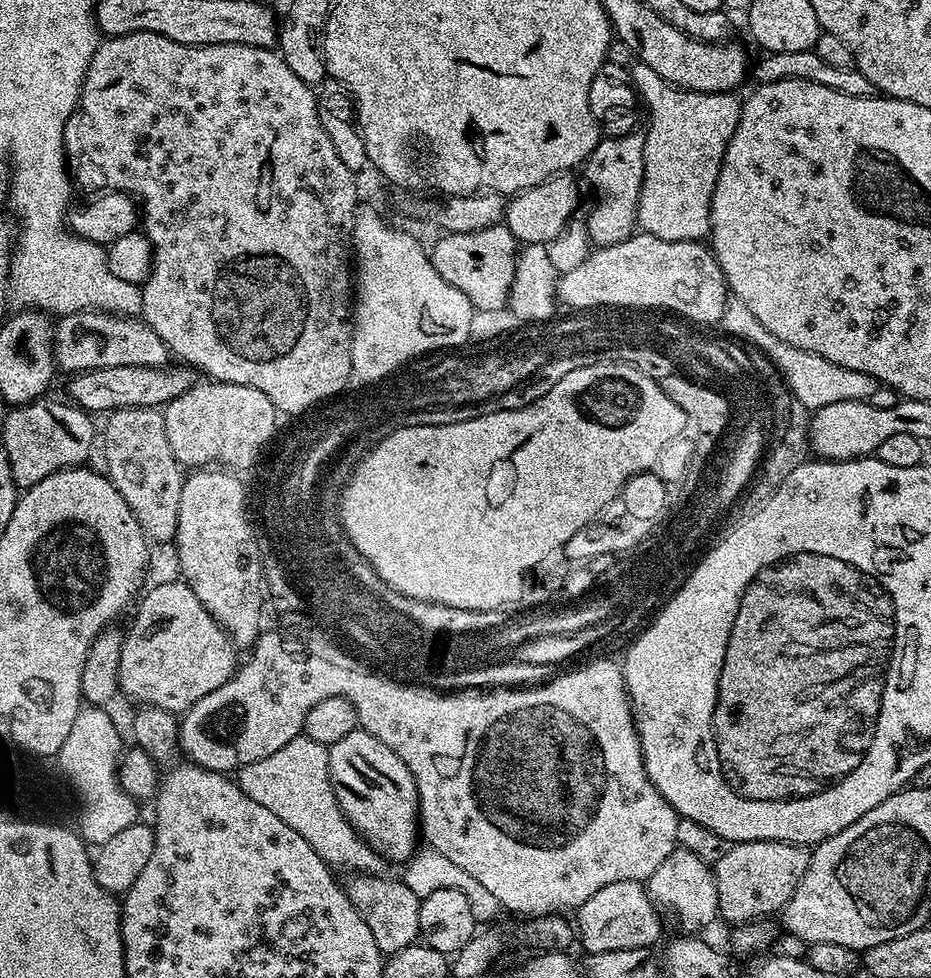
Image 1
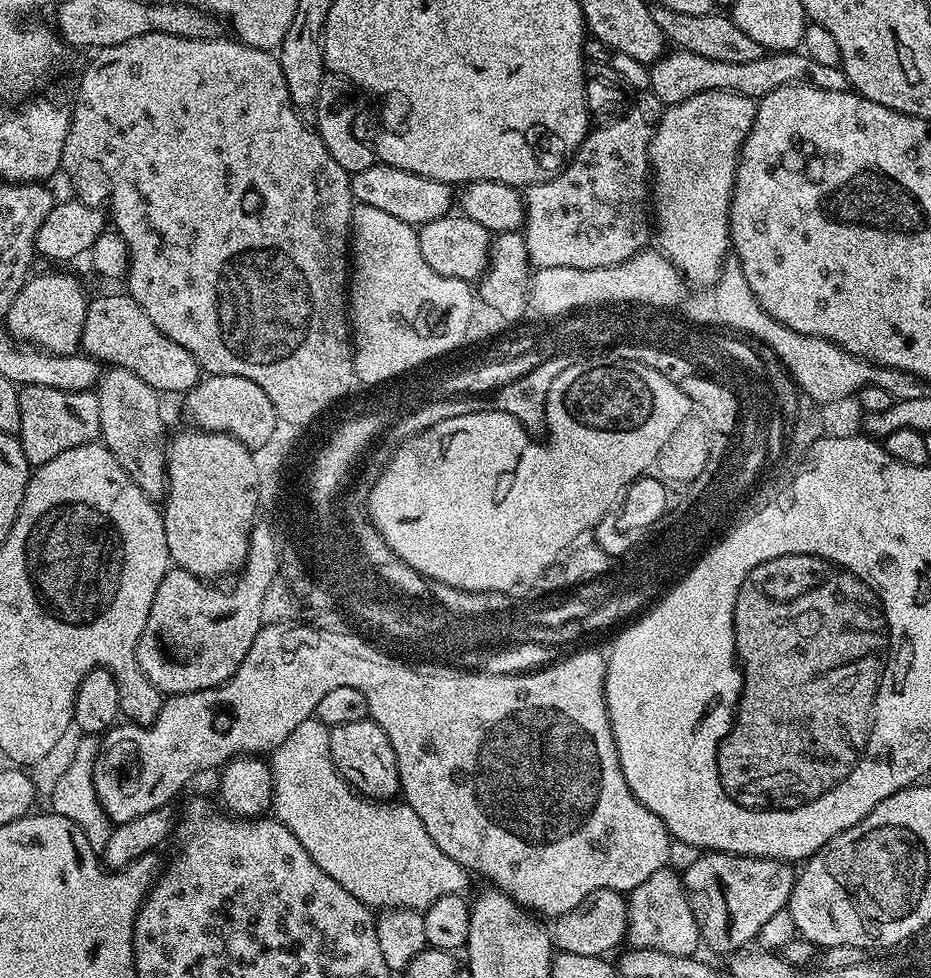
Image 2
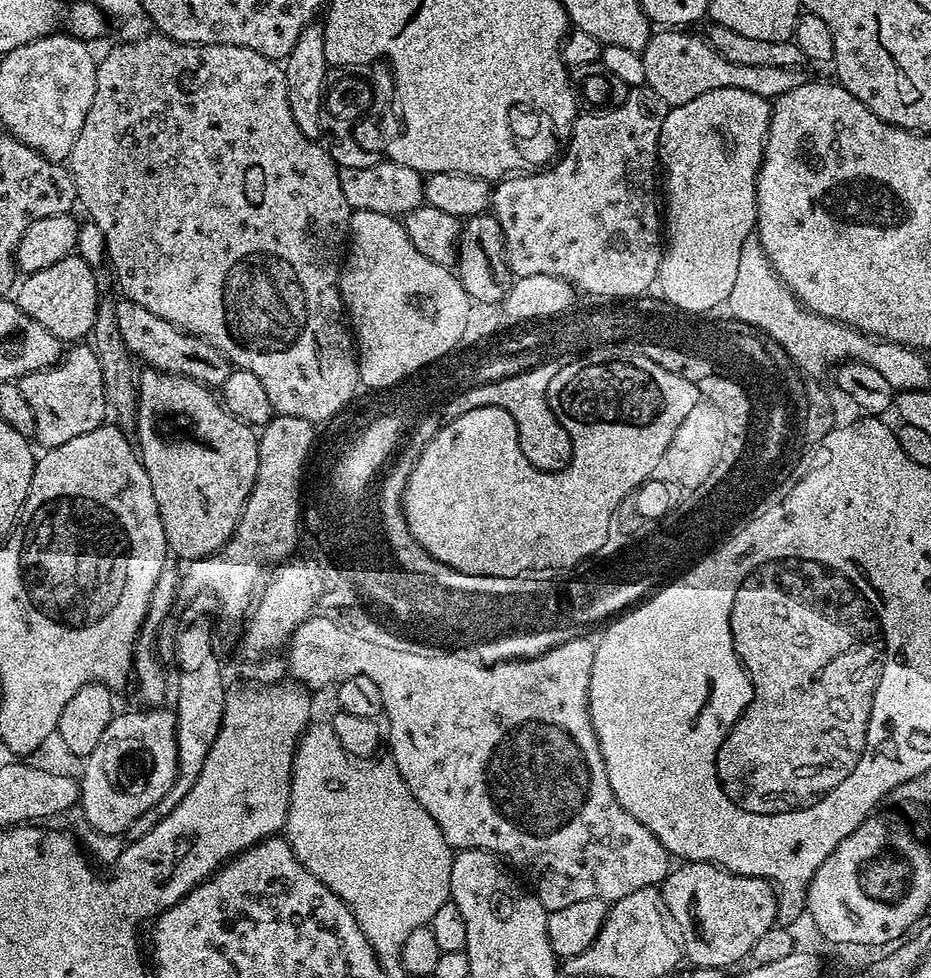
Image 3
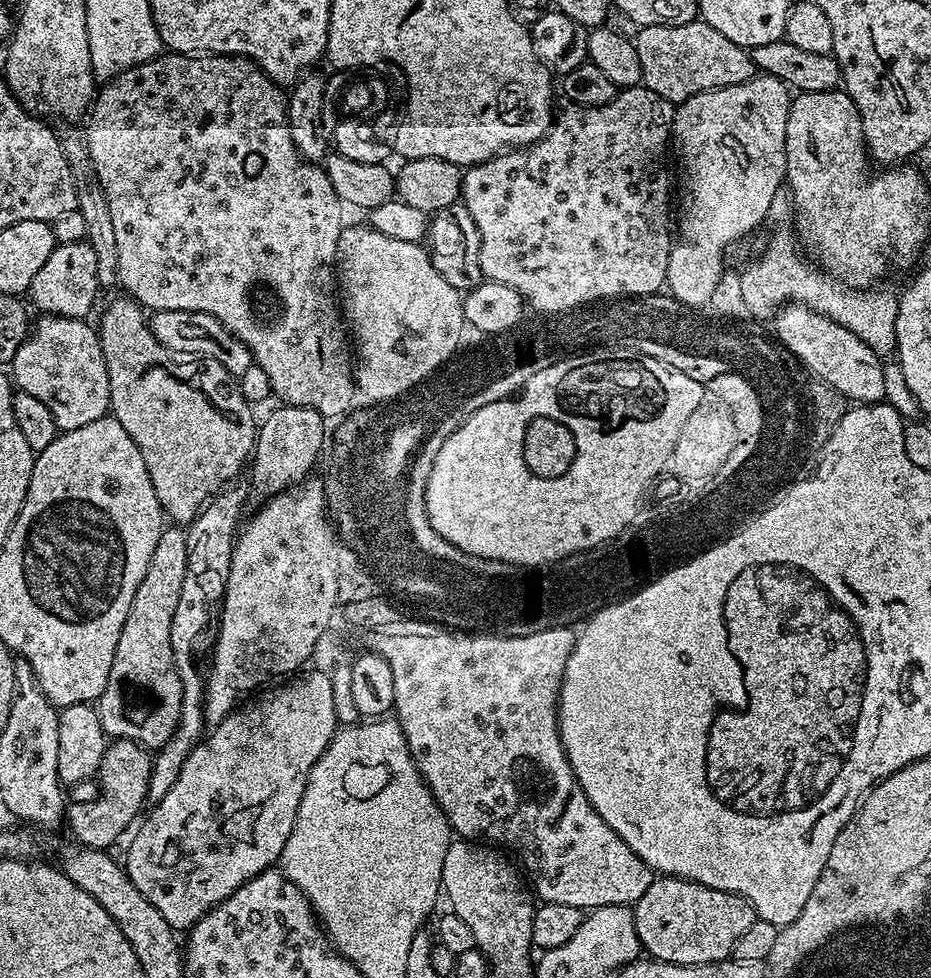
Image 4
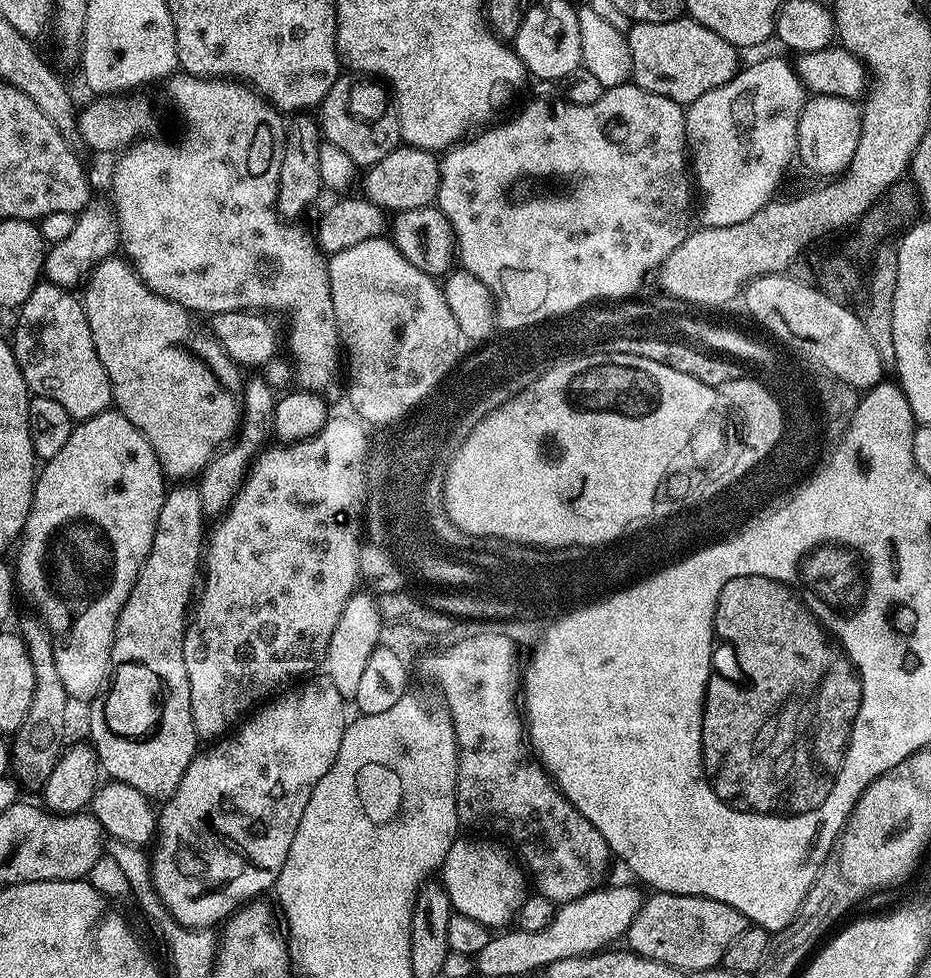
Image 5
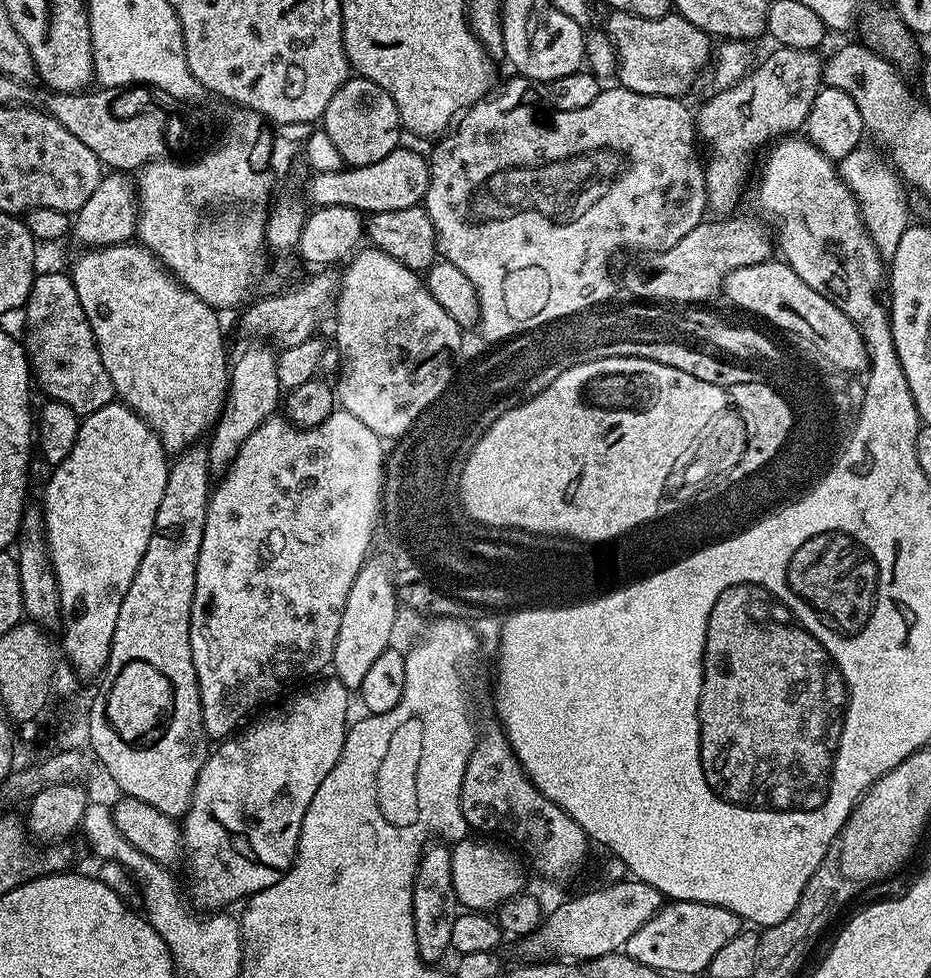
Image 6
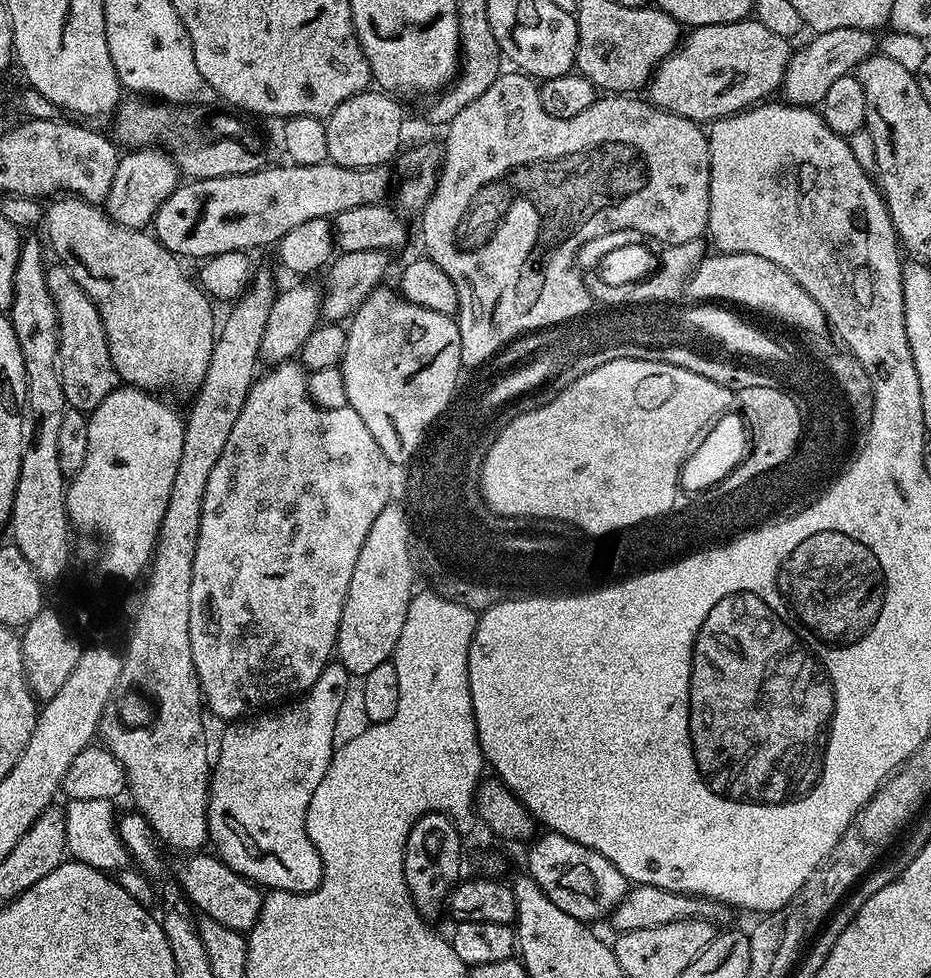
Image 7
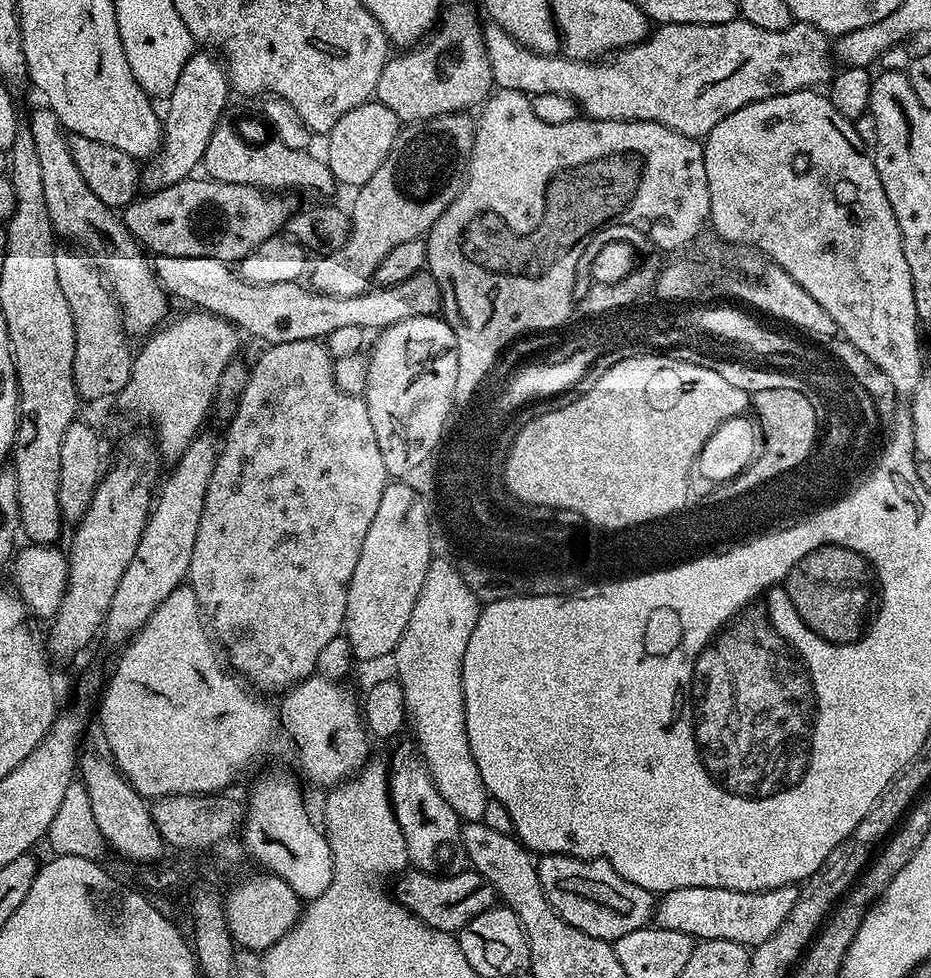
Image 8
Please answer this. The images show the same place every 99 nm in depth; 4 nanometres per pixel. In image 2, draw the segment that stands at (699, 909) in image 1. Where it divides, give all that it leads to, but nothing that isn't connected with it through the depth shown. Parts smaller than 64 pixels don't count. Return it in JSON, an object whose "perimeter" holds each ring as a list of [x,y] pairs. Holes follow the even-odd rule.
{"perimeter":[[[665,866],[642,886],[638,886],[627,897],[628,934],[627,943],[632,948],[649,948],[665,951],[666,954],[691,956],[696,947],[701,947],[700,921],[698,913],[690,899],[690,893],[684,886],[681,873],[671,872],[671,867]]]}

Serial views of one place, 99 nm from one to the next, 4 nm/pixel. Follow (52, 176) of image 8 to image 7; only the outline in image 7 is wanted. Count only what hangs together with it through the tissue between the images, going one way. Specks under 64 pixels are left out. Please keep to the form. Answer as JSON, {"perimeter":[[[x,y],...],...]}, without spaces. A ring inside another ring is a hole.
{"perimeter":[[[71,194],[61,195],[47,205],[42,228],[48,231],[49,241],[47,240],[47,243],[50,245],[50,248],[50,243],[52,243],[52,248],[56,251],[55,259],[68,267],[70,274],[74,274],[74,282],[78,282],[78,286],[82,286],[82,290],[86,290],[86,294],[94,302],[94,306],[102,318],[102,326],[106,330],[106,342],[110,346],[110,358],[114,362],[114,370],[119,374],[121,381],[125,385],[145,390],[160,390],[156,388],[164,388],[168,383],[172,383],[176,388],[189,388],[189,390],[199,388],[201,382],[206,378],[208,363],[216,345],[218,320],[212,317],[212,307],[214,307],[214,304],[208,294],[200,288],[193,277],[191,280],[184,273],[184,268],[180,265],[183,264],[181,257],[176,256],[170,250],[166,250],[166,246],[162,246],[162,242],[156,239],[151,231],[143,228],[127,228],[122,226],[108,217],[108,213],[103,207],[86,202],[82,197]]]}

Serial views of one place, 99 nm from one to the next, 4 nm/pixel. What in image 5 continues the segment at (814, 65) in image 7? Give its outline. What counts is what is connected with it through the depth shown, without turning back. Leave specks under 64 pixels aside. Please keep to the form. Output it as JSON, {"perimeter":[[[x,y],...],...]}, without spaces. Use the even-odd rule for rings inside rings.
{"perimeter":[[[768,56],[749,68],[748,65],[741,67],[736,76],[726,82],[726,86],[710,90],[687,105],[684,138],[690,153],[690,172],[698,189],[698,212],[700,208],[703,227],[717,228],[746,222],[750,214],[758,214],[758,210],[762,210],[762,206],[769,204],[777,195],[776,187],[784,171],[791,166],[792,160],[794,164],[798,156],[798,122],[805,99],[806,89],[795,67],[780,56]]]}

